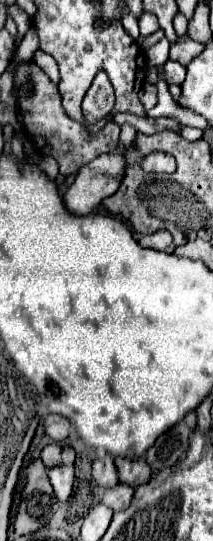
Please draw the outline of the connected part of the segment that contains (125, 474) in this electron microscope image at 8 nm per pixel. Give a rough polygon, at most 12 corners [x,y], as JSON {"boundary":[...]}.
{"boundary":[[115,458],[119,482],[137,488],[147,484],[145,460]]}

